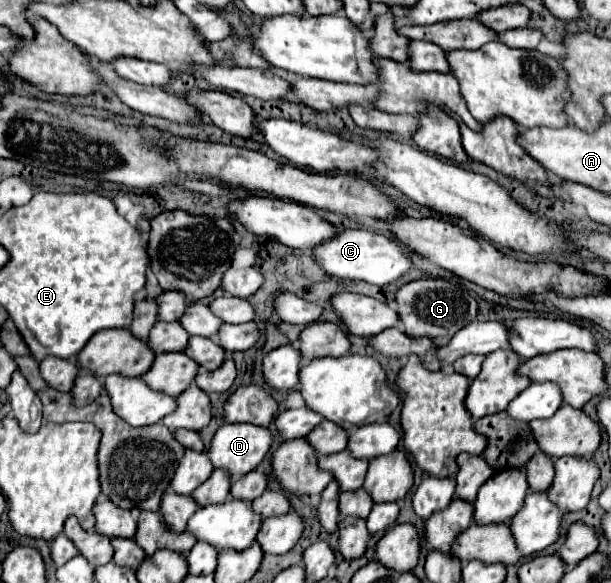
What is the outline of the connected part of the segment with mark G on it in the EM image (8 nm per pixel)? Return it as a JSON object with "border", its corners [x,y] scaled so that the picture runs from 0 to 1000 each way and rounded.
{"border":[[[687,479],[658,489],[648,503],[648,523],[661,571],[668,571],[668,578],[700,578],[714,595],[730,592],[746,568],[776,551],[782,537],[779,516],[763,499],[727,479]]]}

